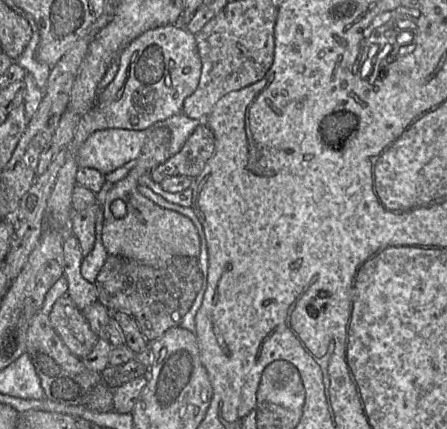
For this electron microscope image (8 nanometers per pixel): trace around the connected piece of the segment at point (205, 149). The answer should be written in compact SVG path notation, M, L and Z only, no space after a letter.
M201 122L186 140L181 150L162 164L153 168L149 175L157 183L171 176L183 175L194 179L211 158L215 138L205 122Z

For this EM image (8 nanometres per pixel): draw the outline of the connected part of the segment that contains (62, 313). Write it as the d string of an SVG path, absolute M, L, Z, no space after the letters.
M68 295L57 299L48 317L54 331L73 355L82 359L91 353L99 337Z

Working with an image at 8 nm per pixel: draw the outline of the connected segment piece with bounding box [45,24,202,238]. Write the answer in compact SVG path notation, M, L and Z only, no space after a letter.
M170 24L144 32L117 56L118 72L113 81L98 93L97 99L80 117L74 136L66 146L65 162L52 189L45 211L45 229L57 230L66 238L70 232L72 192L78 170L77 153L90 134L118 128L145 130L155 123L182 112L184 100L197 89L202 72L195 34L183 25Z

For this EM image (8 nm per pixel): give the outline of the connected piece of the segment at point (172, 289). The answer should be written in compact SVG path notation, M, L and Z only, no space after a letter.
M108 255L94 283L98 302L110 312L130 314L148 342L159 339L168 329L180 326L202 284L203 273L196 257L178 256L163 268L153 268L118 255Z

